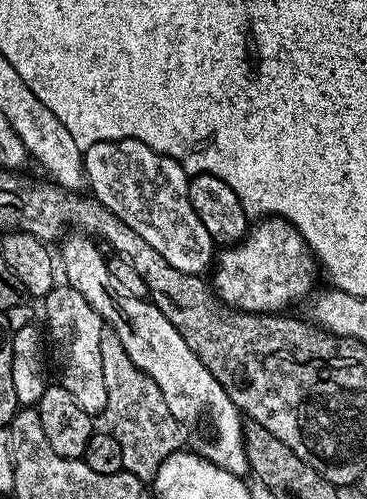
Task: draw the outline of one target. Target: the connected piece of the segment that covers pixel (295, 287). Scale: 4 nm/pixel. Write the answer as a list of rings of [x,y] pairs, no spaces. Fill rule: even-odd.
[[[266,217],[257,220],[241,241],[219,250],[211,273],[211,288],[231,309],[276,315],[295,301],[303,302],[313,292],[318,266],[312,250],[289,221]]]

